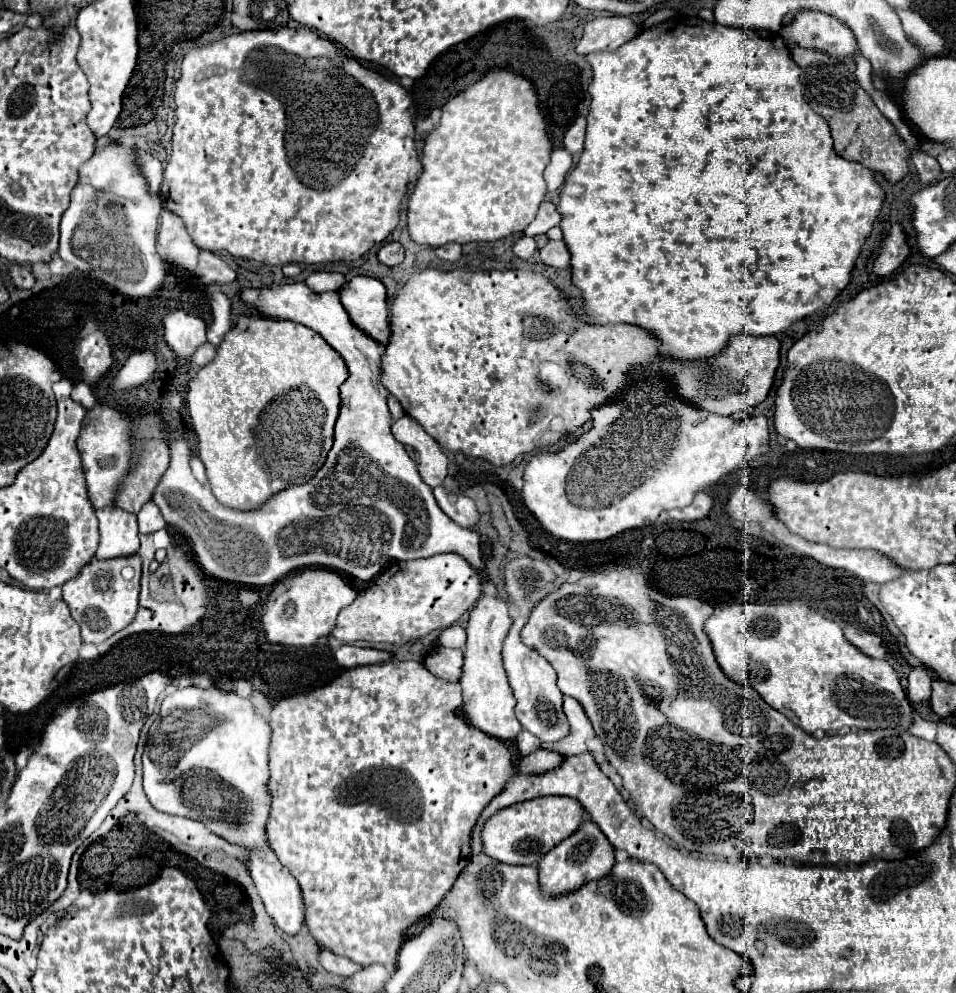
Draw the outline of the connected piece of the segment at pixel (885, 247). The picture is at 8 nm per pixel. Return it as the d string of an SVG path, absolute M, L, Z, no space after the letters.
M893 224L887 238L881 242L879 254L873 262L873 274L875 276L887 276L893 270L897 270L903 260L909 256L909 248L907 248L907 240L905 240L905 232L901 230L899 224Z

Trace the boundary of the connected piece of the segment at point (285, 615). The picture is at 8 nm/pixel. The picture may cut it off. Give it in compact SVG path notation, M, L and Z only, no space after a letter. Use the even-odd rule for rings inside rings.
M305 568L291 574L287 590L269 602L267 612L263 612L263 622L267 622L267 642L289 648L315 648L335 626L339 610L349 606L355 596L357 592L333 570Z

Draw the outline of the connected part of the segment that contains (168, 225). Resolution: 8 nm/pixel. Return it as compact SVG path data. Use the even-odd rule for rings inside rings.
M161 210L161 228L157 238L157 252L163 260L173 262L185 270L197 268L199 248L193 244L185 230L185 224L173 212Z

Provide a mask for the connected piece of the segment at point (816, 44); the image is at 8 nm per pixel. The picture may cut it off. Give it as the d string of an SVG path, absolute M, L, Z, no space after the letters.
M799 12L789 26L783 26L779 34L785 42L801 48L823 50L833 56L853 56L857 50L853 32L835 20L835 16L823 12Z

